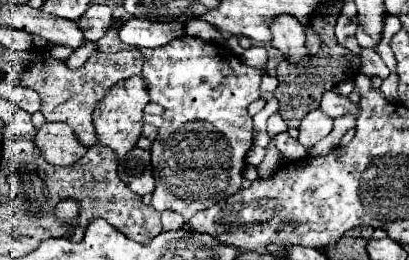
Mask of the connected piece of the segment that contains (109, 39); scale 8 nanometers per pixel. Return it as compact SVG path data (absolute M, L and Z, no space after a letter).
M114 22L114 24L108 28L108 32L106 32L98 42L96 42L96 46L98 46L100 52L109 54L116 52L116 50L126 50L126 48L130 48L128 44L124 44L124 42L118 40L116 28L118 28L118 26L116 26L116 22Z

